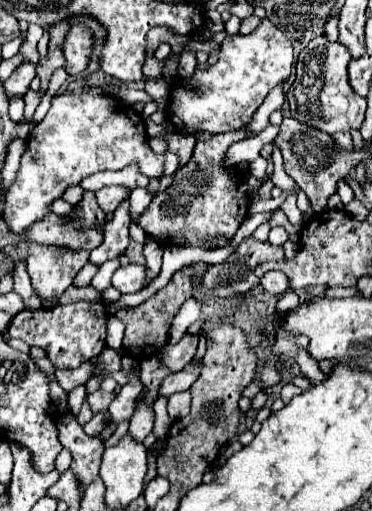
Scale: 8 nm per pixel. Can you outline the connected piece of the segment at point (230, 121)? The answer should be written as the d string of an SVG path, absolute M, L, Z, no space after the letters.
M265 18L251 34L225 38L215 66L197 66L193 78L173 84L169 120L175 130L185 134L197 134L203 130L211 134L223 134L239 130L241 126L249 124L267 94L275 86L287 82L287 78L291 76L291 66L291 42Z

